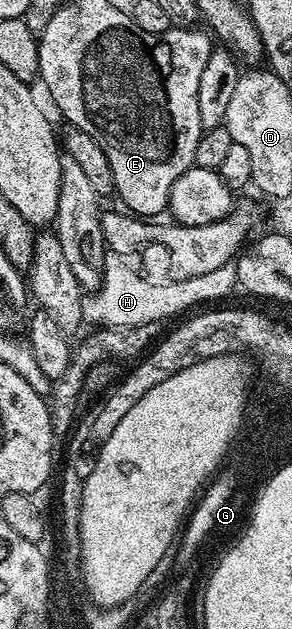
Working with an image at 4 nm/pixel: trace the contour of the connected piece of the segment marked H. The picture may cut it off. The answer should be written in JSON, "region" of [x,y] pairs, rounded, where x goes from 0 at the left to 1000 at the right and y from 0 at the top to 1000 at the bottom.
{"region":[[[411,409],[370,410],[353,420],[349,444],[322,461],[284,471],[284,506],[301,515],[318,514],[312,517],[329,521],[442,521],[497,517],[503,512],[555,515],[582,501],[623,502],[685,485],[705,485],[723,471],[767,471],[801,464],[812,456],[805,426],[791,421],[572,453],[514,452],[445,421],[432,410]]]}

